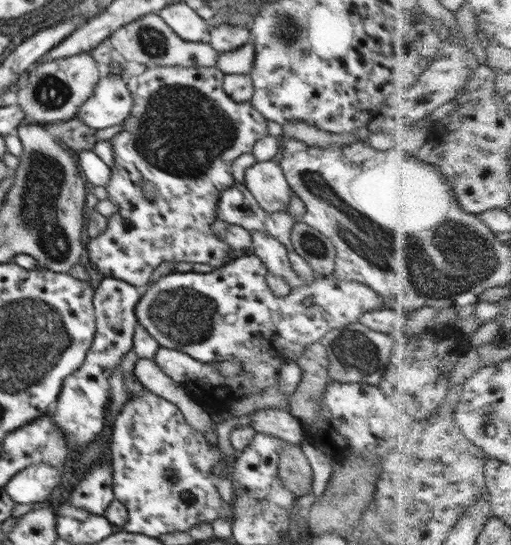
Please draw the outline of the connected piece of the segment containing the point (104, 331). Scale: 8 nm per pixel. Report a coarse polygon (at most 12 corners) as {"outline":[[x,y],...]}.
{"outline":[[97,278],[95,335],[50,411],[70,447],[94,440],[110,375],[133,348],[141,289]]}

